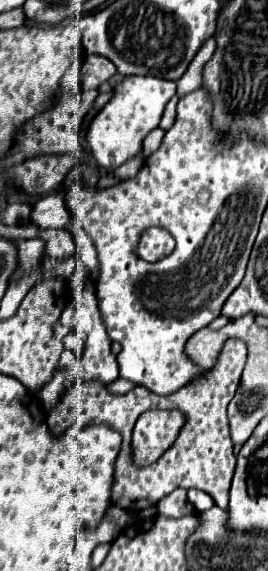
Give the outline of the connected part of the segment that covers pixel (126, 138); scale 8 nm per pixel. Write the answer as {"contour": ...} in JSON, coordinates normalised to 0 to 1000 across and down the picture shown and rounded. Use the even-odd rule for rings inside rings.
{"contour":[[[466,135],[429,152],[429,170],[377,191],[377,198],[340,212],[325,229],[325,250],[362,278],[377,303],[414,303],[429,292],[459,289],[526,264],[526,250],[556,229],[593,219],[616,184],[653,166],[653,145],[616,138],[549,135]]]}

